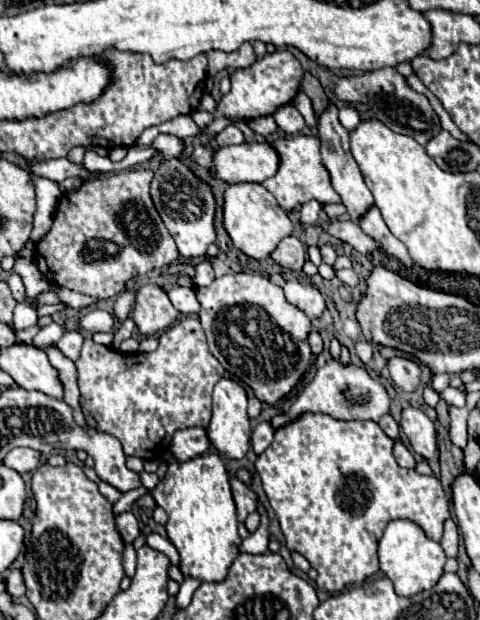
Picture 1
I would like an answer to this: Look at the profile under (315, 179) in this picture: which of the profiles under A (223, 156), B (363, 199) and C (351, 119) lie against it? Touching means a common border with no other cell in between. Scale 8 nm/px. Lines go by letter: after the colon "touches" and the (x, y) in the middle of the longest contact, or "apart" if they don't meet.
A: touches (278, 162)
B: touches (327, 171)
C: apart

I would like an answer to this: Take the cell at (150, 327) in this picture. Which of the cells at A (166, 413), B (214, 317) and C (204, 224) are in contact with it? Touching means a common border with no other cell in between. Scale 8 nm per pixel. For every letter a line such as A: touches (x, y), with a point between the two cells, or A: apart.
A: touches (168, 327)
B: apart
C: apart

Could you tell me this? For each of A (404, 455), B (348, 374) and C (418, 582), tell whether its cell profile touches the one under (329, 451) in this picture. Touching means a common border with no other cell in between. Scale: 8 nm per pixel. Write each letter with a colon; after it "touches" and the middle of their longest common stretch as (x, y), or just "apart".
A: touches (396, 459)
B: touches (334, 417)
C: touches (406, 520)

